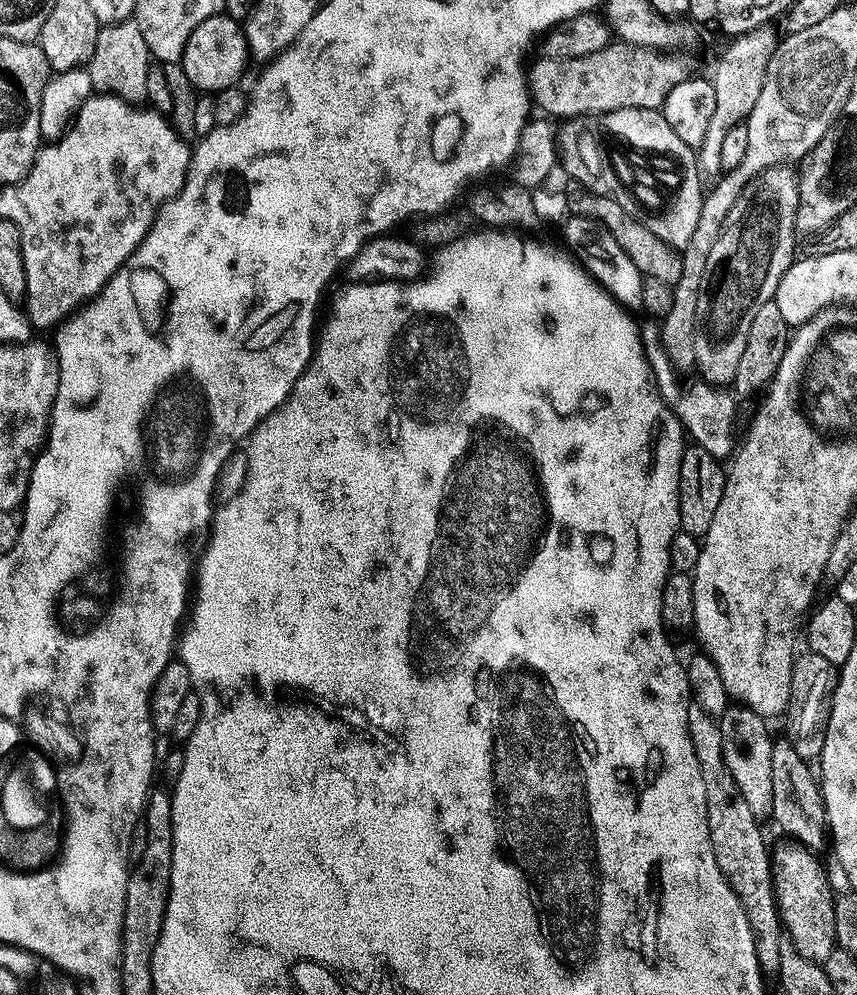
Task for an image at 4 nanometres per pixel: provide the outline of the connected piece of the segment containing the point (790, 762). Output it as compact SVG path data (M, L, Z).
M788 738L773 739L772 753L770 754L770 786L772 787L771 819L776 819L776 824L785 832L785 837L791 838L797 845L805 849L820 848L826 844L826 817L824 814L824 798L820 794L817 777L808 769L806 761L800 757L800 752L795 748L793 741Z

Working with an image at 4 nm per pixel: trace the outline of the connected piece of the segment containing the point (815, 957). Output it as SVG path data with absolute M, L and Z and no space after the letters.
M784 842L771 851L772 889L775 892L776 907L782 921L783 931L794 942L802 958L810 958L815 964L823 965L837 947L834 930L834 892L824 882L824 874L811 860L803 847Z

